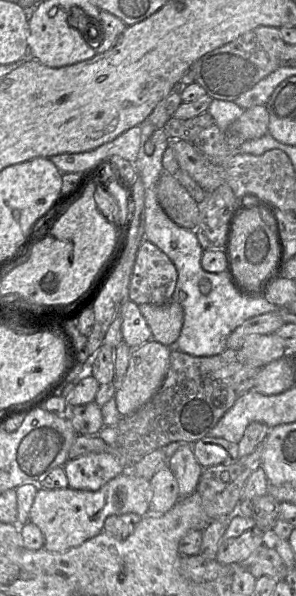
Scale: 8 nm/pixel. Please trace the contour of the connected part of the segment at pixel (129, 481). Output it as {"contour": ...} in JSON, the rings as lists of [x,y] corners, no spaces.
{"contour":[[[125,471],[97,491],[73,490],[70,487],[55,490],[40,488],[30,510],[29,522],[42,531],[45,538],[43,549],[65,552],[101,533],[109,516],[127,513],[135,513],[140,517],[151,515],[151,498],[150,481]]]}

